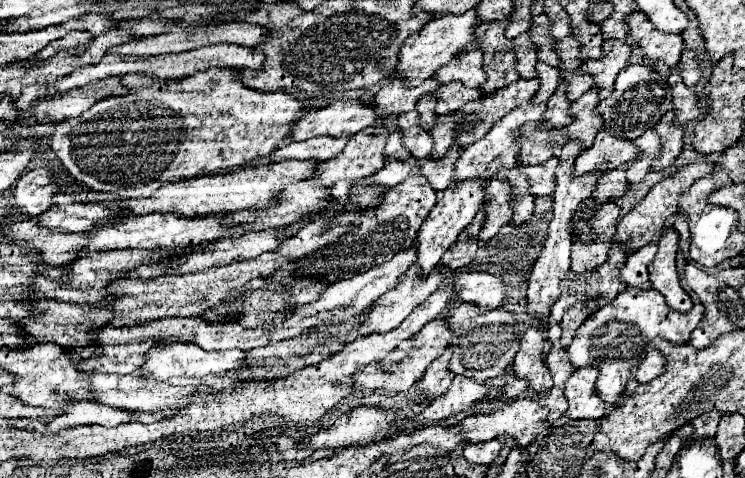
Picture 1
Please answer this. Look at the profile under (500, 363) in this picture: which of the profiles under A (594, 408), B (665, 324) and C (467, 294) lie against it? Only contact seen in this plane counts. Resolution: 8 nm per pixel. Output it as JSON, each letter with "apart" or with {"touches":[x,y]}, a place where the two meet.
{"A":"apart","B":"apart","C":{"touches":[476,305]}}

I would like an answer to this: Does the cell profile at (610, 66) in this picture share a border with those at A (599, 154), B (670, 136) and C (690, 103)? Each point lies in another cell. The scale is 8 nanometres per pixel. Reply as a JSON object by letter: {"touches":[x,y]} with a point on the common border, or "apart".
{"A":"apart","B":"apart","C":"apart"}

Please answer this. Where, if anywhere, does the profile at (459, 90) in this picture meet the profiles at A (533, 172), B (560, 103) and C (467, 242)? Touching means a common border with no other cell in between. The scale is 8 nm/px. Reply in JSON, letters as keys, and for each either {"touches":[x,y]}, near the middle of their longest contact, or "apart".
{"A":"apart","B":"apart","C":"apart"}

